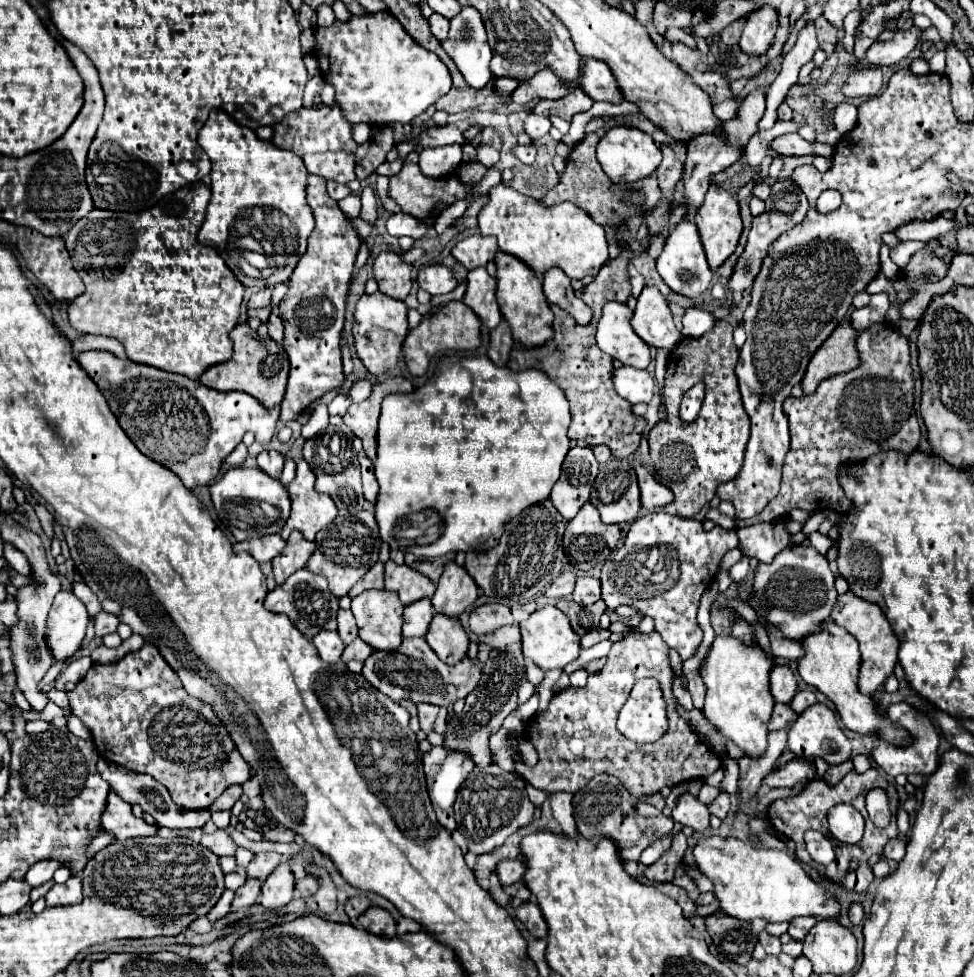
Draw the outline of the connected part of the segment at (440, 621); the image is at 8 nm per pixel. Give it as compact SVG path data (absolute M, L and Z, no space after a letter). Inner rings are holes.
M434 615L430 631L426 633L426 641L446 665L456 665L468 655L470 639L456 617L452 619L444 615Z

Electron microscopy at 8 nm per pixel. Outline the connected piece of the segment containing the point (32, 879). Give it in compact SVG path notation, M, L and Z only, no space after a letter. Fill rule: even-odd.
M44 859L44 861L40 861L40 863L36 863L36 865L30 867L30 871L26 873L26 881L28 881L32 887L38 887L38 885L50 881L52 875L54 875L54 871L60 869L60 867L70 867L70 865L64 865L64 861Z

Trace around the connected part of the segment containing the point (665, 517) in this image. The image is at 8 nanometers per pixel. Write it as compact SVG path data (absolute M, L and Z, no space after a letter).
M648 513L630 525L624 545L602 567L602 577L600 577L602 599L606 601L608 609L612 609L612 611L618 605L632 605L632 607L640 609L644 615L652 617L656 621L656 631L662 635L664 643L670 649L676 649L680 659L686 661L696 653L696 649L702 641L702 635L704 635L696 621L700 597L708 589L708 585L714 581L714 577L720 569L722 557L730 549L736 549L736 547L738 547L736 529L728 531L728 529L722 529L716 525L712 531L704 531L702 521L698 521L698 519L682 519L678 515L668 515L668 513Z

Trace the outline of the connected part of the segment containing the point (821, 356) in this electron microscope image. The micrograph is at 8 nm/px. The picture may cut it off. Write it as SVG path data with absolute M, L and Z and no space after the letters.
M840 325L808 363L806 375L802 379L804 395L814 393L824 379L852 371L856 369L856 365L860 365L856 351L856 331L850 325Z

